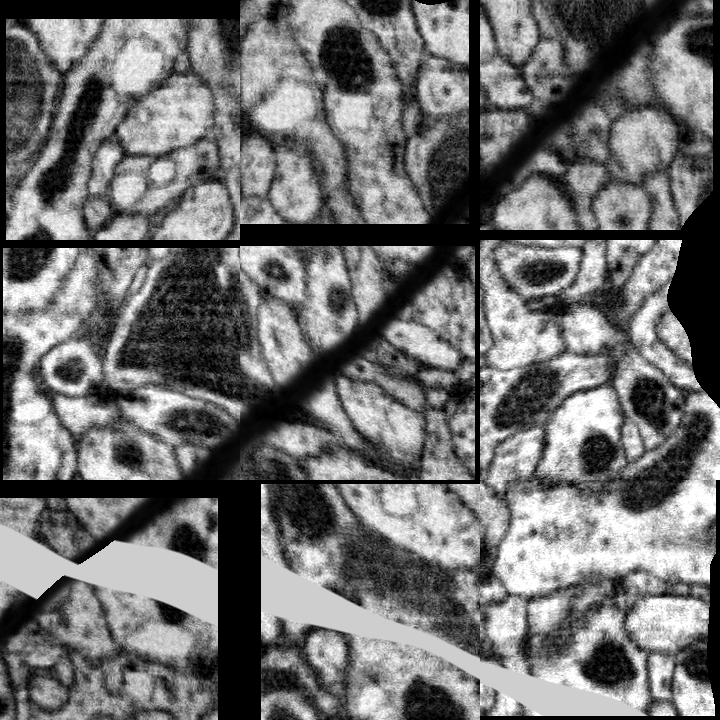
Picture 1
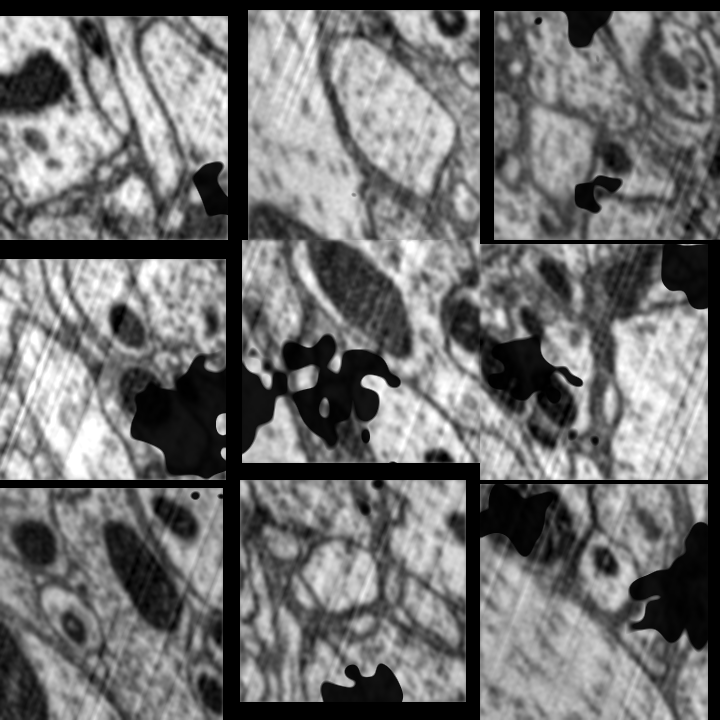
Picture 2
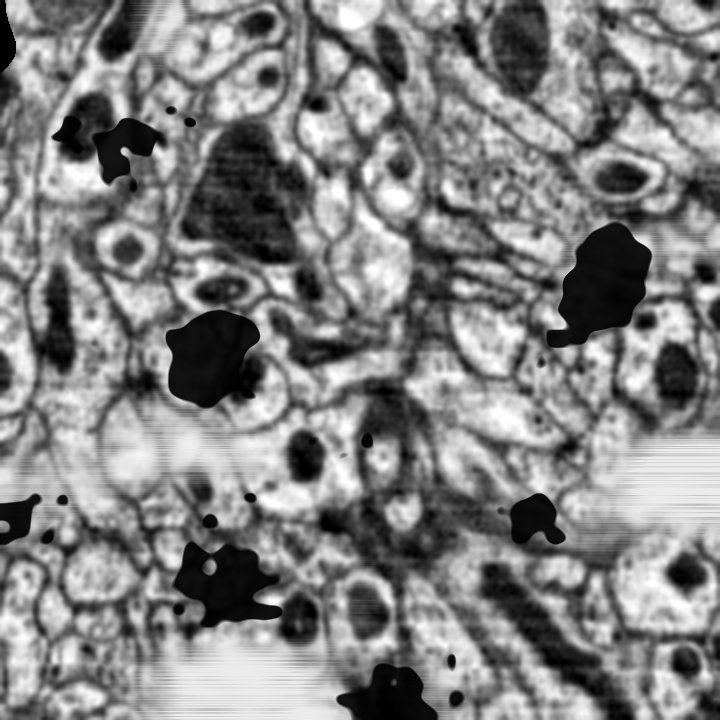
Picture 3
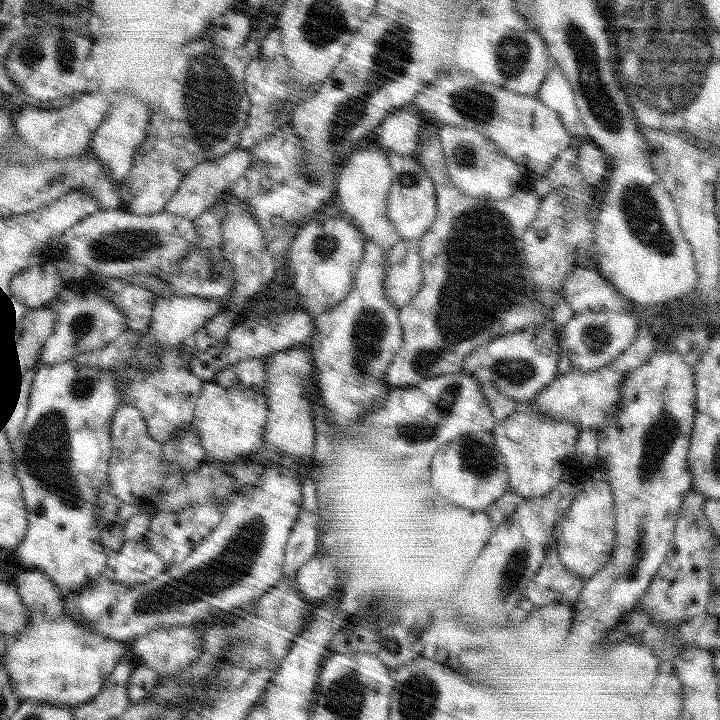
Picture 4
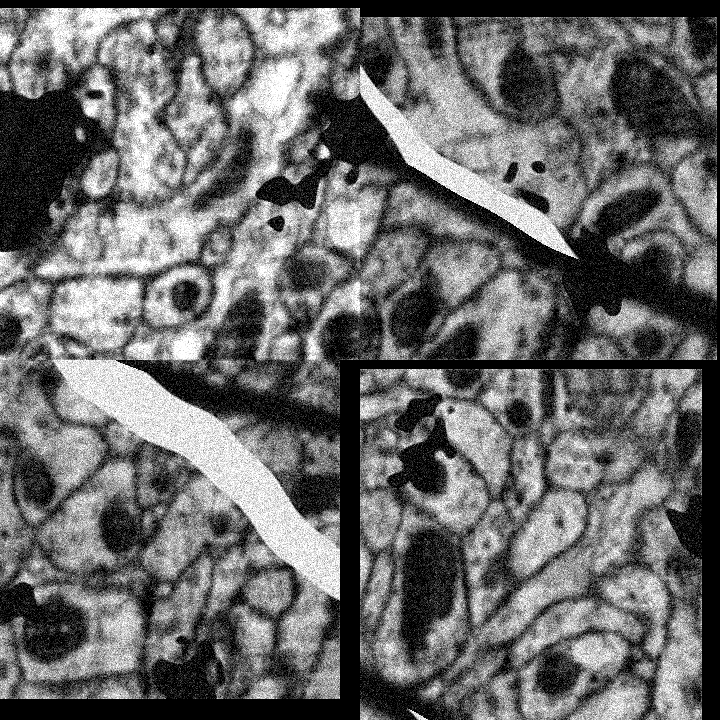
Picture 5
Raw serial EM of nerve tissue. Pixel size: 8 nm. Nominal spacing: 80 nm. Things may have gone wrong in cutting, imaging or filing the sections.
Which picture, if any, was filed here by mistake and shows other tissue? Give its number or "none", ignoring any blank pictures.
2

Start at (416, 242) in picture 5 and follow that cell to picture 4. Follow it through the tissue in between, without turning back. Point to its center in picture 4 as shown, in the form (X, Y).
(38, 286)

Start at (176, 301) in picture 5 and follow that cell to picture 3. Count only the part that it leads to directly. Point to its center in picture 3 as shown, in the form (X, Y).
(567, 572)

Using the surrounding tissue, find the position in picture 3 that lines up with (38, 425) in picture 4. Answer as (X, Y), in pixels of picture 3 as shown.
(683, 360)

